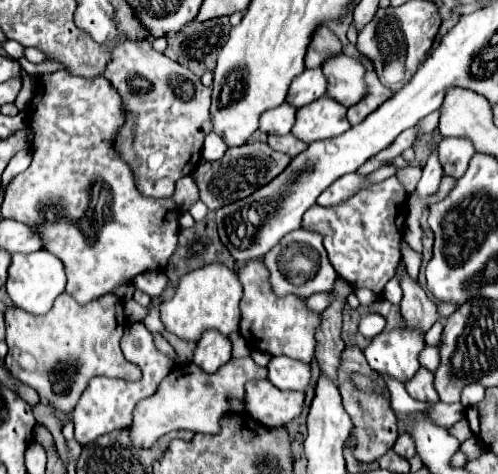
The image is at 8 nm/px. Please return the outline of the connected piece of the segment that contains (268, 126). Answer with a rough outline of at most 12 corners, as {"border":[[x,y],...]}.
{"border":[[288,103],[260,117],[260,131],[290,133],[296,109]]}

